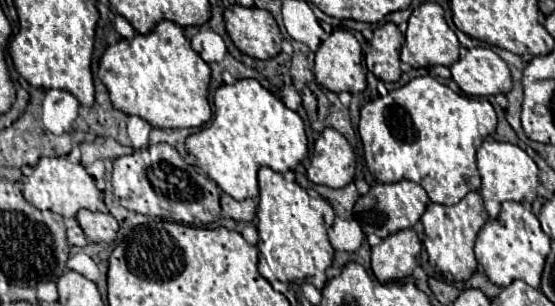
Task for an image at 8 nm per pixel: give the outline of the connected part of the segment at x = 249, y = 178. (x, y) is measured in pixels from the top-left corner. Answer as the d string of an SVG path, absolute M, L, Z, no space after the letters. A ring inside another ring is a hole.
M241 79L235 85L221 85L213 95L215 113L211 123L205 125L195 135L187 137L187 151L197 159L197 165L233 199L255 199L259 195L257 185L257 171L259 167L267 165L273 167L277 173L287 173L295 169L307 155L307 135L303 127L303 119L287 109L279 97L269 93L259 81L255 79Z

